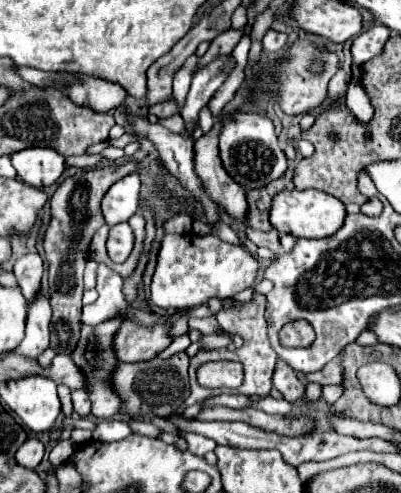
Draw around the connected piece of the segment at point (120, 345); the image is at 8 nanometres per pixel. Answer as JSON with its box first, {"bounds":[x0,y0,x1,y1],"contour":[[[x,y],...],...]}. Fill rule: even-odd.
{"bounds":[113,322,171,362],"contour":[[[123,322],[113,336],[113,352],[119,362],[147,362],[171,344],[167,336],[169,326],[159,324],[153,328],[139,326],[135,322]]]}

